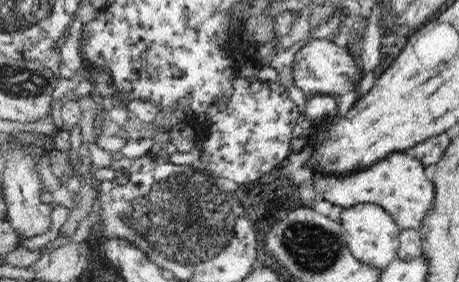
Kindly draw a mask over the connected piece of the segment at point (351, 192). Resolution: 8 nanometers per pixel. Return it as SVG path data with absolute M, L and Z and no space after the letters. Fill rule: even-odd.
M394 152L380 158L372 166L364 170L356 170L344 176L330 176L330 174L314 174L312 189L322 194L322 200L336 204L336 212L348 210L358 204L374 204L380 206L394 220L400 230L418 230L432 207L435 192L434 184L426 178L426 166L418 159L410 158L404 152Z

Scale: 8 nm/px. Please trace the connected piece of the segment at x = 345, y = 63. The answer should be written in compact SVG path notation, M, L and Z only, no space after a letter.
M311 39L298 52L292 64L293 85L307 95L343 95L362 79L350 51L341 42L332 39Z

